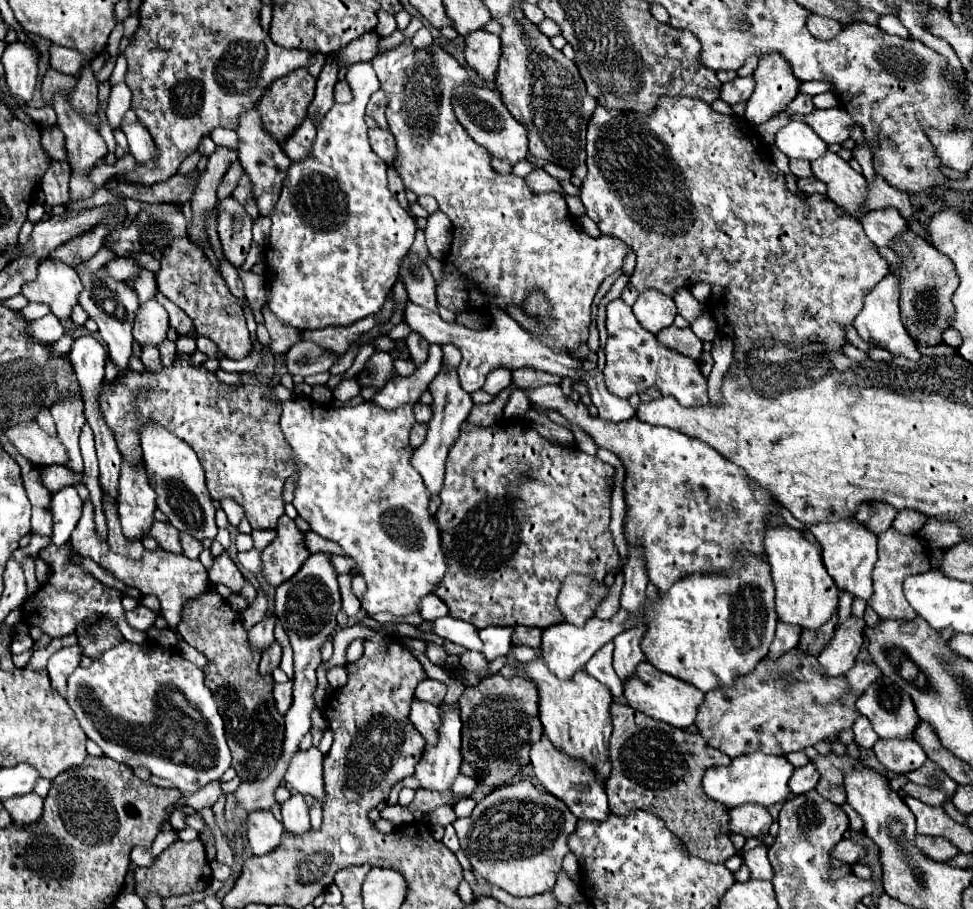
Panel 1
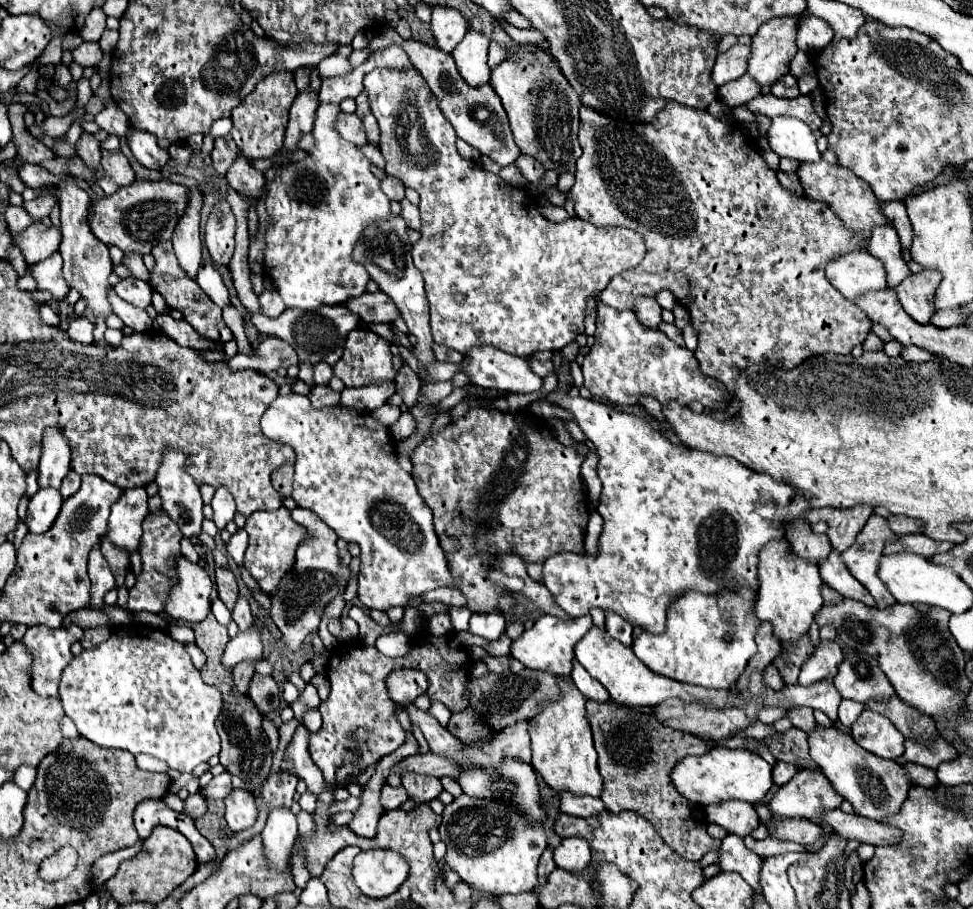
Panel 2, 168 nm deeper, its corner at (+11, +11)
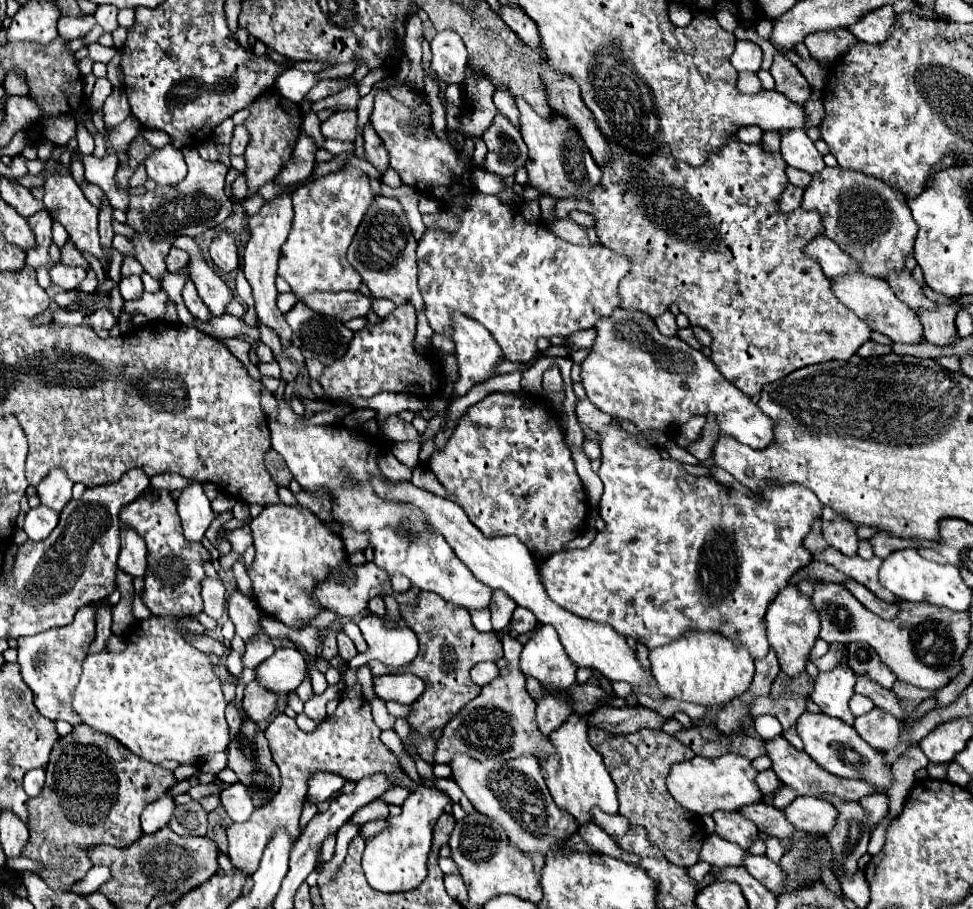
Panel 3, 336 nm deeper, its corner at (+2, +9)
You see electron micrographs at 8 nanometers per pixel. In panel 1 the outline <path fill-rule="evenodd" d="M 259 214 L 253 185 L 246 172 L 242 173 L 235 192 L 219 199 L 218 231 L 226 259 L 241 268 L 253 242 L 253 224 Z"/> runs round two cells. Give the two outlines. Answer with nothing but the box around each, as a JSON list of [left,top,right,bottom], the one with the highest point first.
[[231,172,261,221],[218,196,254,268]]

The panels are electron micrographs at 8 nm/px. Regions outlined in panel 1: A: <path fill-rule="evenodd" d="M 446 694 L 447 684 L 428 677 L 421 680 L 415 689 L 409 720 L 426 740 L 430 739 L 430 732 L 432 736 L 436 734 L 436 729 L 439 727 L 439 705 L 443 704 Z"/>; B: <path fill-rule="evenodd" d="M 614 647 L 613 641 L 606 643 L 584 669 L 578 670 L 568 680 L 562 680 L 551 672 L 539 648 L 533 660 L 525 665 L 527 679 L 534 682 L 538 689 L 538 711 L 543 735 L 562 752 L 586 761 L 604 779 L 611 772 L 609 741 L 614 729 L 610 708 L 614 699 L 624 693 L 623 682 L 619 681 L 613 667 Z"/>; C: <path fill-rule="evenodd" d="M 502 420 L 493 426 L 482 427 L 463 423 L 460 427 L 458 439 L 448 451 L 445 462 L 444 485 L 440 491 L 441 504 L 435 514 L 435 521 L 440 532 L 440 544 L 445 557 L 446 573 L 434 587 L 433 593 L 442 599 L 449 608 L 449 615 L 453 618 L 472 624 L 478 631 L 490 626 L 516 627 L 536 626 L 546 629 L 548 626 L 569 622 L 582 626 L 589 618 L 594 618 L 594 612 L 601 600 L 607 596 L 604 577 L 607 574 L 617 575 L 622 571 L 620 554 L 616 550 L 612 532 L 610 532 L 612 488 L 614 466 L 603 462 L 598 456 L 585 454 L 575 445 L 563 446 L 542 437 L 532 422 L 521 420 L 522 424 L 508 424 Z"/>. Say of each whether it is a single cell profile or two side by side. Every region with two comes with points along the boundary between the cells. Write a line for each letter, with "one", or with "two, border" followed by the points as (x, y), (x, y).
A: two, border (413, 697), (416, 696), (419, 699), (424, 699), (438, 707)
B: two, border (584, 669), (603, 683), (614, 698)
C: two, border (602, 583), (583, 574), (571, 573), (564, 580), (556, 598), (557, 607), (565, 620)

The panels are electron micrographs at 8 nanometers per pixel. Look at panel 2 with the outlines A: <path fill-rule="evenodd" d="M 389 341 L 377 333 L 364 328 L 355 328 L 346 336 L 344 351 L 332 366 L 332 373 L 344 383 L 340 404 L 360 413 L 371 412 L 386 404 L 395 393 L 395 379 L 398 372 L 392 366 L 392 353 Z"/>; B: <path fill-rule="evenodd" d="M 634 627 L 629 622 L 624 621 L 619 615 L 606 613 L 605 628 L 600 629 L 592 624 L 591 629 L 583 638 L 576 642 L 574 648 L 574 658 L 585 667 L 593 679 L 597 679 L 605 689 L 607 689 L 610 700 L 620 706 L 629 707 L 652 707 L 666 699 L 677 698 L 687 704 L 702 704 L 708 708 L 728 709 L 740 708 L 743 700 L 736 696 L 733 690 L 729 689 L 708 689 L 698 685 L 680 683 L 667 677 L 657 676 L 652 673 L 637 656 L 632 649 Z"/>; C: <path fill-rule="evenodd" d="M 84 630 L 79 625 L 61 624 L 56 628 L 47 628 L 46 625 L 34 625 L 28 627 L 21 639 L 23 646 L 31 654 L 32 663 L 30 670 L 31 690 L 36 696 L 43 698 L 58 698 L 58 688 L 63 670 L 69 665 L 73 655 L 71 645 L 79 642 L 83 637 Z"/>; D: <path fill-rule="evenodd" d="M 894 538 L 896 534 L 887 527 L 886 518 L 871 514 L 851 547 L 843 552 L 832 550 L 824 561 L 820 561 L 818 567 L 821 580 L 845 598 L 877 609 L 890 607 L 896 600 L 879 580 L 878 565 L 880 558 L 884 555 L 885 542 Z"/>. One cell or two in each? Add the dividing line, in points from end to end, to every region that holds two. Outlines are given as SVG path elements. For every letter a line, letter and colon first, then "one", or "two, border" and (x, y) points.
A: two, border (394, 382), (388, 380), (346, 388)
B: two, border (605, 627), (610, 636), (617, 638), (625, 645), (631, 646)
C: one
D: two, border (840, 552), (839, 559), (849, 572), (866, 588), (872, 596), (876, 607)

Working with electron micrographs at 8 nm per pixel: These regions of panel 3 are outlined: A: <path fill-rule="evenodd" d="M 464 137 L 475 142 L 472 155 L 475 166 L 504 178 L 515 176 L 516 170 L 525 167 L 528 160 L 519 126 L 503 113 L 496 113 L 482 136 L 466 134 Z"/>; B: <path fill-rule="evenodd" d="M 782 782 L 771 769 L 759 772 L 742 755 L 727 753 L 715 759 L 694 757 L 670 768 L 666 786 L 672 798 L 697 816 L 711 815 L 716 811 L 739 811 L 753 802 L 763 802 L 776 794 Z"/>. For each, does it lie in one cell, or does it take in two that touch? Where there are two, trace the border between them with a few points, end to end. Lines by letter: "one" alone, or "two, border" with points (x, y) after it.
A: two, border (481, 136), (487, 148), (487, 153), (482, 163), (483, 166)
B: two, border (759, 772), (756, 775), (755, 782), (766, 798)

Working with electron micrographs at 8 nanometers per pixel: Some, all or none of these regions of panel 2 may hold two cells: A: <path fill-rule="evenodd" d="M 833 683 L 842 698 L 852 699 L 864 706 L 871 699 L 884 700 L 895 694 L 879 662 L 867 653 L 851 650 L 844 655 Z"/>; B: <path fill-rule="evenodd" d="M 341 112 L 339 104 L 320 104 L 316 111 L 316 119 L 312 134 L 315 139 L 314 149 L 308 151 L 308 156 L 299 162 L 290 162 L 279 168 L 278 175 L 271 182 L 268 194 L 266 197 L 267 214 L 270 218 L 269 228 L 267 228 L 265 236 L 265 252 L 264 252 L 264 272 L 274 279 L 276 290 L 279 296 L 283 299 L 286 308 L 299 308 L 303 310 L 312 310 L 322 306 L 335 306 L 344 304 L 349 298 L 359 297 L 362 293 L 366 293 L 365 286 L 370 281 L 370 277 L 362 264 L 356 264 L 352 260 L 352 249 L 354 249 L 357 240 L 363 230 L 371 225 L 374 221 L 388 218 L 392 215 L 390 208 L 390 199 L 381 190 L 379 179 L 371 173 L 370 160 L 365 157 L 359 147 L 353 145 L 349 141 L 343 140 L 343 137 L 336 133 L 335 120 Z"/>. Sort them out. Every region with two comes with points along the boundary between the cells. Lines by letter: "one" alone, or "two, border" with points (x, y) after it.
A: one
B: one

